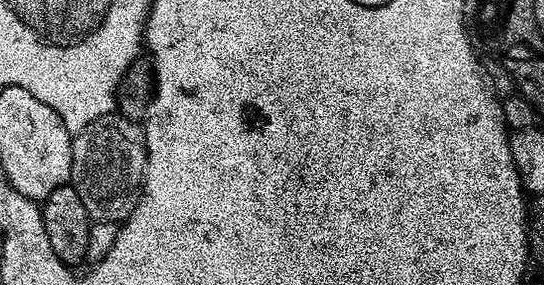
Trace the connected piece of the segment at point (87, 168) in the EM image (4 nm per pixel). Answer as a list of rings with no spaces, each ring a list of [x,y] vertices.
[[[113,112],[86,124],[81,134],[72,139],[72,176],[70,185],[78,192],[78,200],[86,204],[92,222],[123,223],[144,185],[146,148],[139,121]]]

